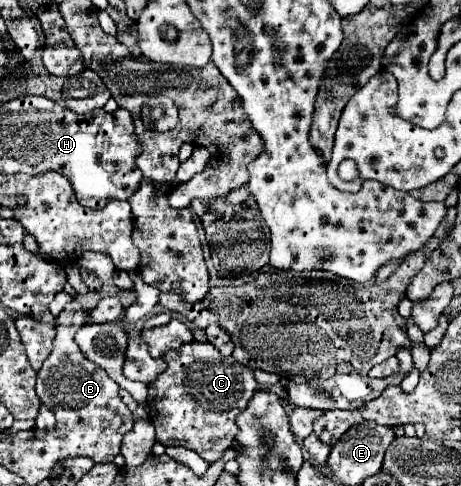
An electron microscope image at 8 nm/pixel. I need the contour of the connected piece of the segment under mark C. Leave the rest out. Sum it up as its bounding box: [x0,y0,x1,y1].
[146,341,260,463]

